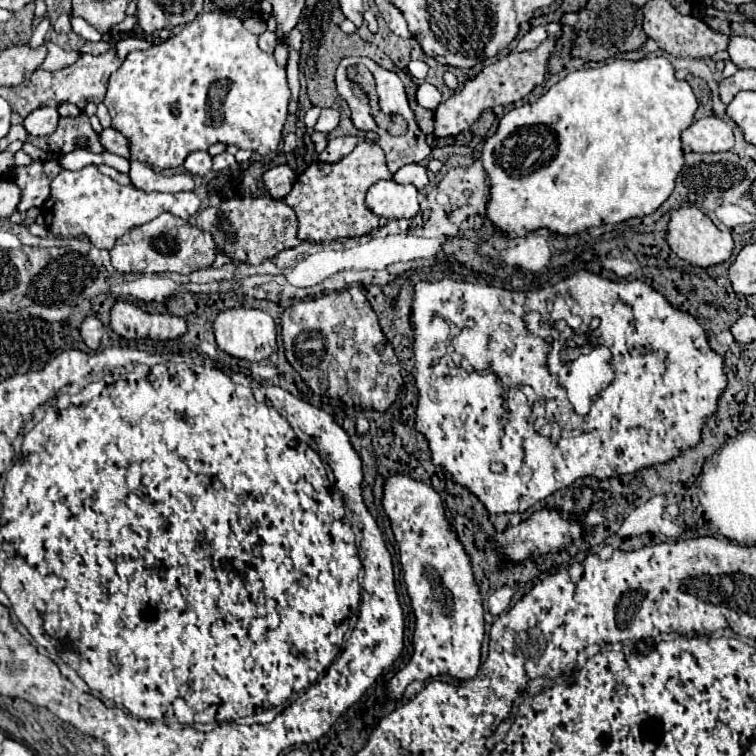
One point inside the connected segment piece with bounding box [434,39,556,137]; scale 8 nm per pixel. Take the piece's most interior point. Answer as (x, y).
(514, 76)

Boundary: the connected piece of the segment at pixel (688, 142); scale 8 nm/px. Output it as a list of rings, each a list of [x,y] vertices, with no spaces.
[[[712,115],[694,121],[682,133],[682,145],[694,153],[718,153],[734,147],[734,133],[726,121]]]

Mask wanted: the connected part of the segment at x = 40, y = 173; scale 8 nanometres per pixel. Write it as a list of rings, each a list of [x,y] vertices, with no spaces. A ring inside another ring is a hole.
[[[44,161],[44,163],[30,163],[26,167],[10,167],[6,169],[6,177],[14,175],[14,181],[22,189],[20,203],[16,211],[24,213],[30,207],[42,207],[42,203],[50,197],[50,181],[62,171],[62,167],[56,161]]]

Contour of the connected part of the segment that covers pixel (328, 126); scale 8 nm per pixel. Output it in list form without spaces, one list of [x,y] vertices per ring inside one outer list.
[[[322,109],[320,119],[318,119],[318,123],[314,125],[314,131],[320,131],[320,133],[330,133],[332,129],[336,129],[338,119],[340,119],[340,113],[338,113],[336,109]]]

